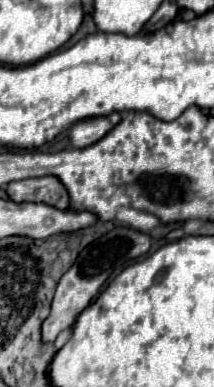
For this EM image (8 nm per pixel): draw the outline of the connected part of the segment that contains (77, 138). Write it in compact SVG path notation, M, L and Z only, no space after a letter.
M112 113L106 117L92 117L80 121L70 129L70 141L74 147L88 147L98 139L102 139L102 135L112 131L120 123L120 119L122 119L120 113Z

